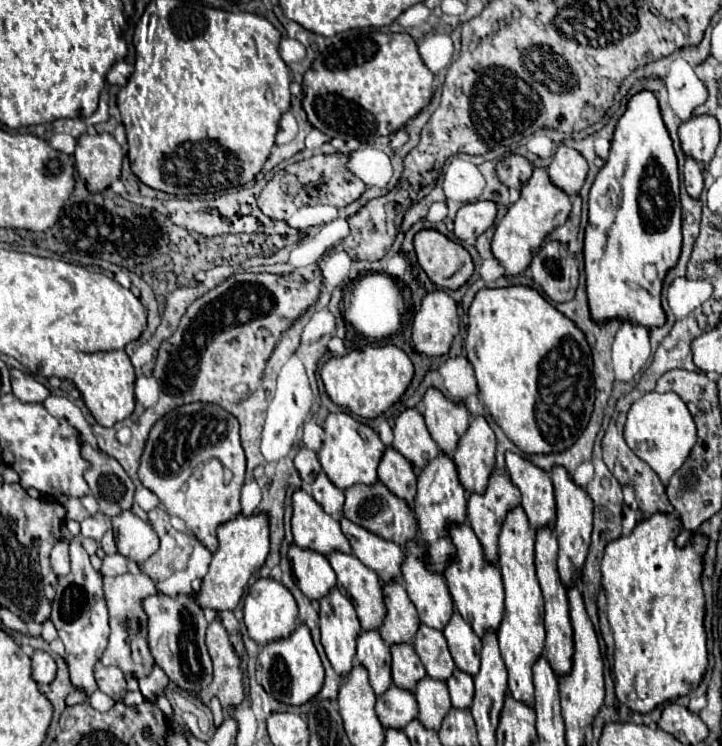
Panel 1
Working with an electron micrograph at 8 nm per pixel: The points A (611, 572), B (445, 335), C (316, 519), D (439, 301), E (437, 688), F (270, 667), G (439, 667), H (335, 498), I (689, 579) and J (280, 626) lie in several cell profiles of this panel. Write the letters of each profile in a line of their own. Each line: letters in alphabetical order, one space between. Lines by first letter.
A I
B D
C
E
F
G
H
J

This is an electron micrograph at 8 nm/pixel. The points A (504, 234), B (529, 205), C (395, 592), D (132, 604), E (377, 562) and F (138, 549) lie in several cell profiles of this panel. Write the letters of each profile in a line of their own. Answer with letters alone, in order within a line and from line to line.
A B
C
D
E
F

